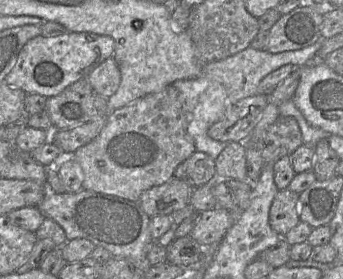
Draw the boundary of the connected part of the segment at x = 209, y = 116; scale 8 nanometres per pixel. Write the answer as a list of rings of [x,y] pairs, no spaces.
[[[320,38],[314,44],[303,49],[283,51],[280,53],[270,53],[267,50],[257,50],[249,46],[244,50],[227,58],[205,63],[200,75],[195,78],[177,80],[173,82],[171,85],[178,90],[179,100],[184,106],[184,111],[189,121],[188,133],[194,140],[196,151],[206,153],[213,159],[216,159],[218,155],[222,152],[222,150],[225,148],[226,144],[230,142],[222,142],[212,139],[208,135],[208,129],[212,124],[219,121],[223,117],[226,108],[243,98],[256,95],[258,92],[258,85],[260,81],[270,72],[286,64],[292,64],[295,66],[305,65],[305,63],[309,59],[313,58],[319,51],[322,46],[323,39],[326,38]]]

